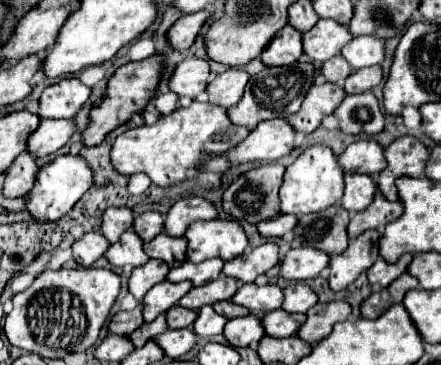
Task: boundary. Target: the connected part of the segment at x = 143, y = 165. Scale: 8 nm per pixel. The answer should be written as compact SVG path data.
M193 101L187 109L179 105L169 115L161 115L153 125L131 127L123 135L119 135L111 149L111 165L121 175L145 173L155 185L177 185L185 181L185 173L197 167L201 161L201 153L225 153L243 141L249 129L237 127L225 117L225 109L217 109L209 103Z

